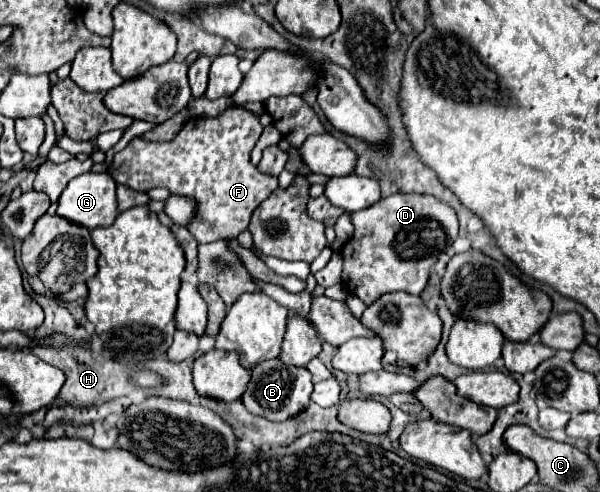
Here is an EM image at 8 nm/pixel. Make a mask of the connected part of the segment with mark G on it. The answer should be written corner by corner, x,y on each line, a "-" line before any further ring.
87,172
81,174
77,178
73,178
67,188
63,190
61,198
59,198
59,208
57,214
63,216
69,222
81,224
89,230
97,228
97,226
111,226
117,218
117,200
115,200
115,180
103,172
103,174
95,174
95,172

